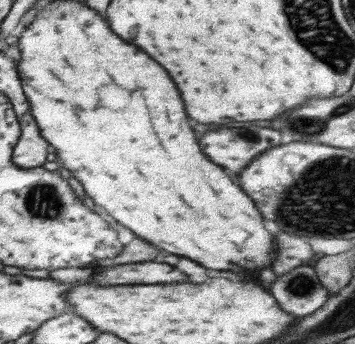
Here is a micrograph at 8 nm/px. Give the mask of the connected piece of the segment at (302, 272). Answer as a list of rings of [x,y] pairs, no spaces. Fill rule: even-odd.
[[[307,265],[292,270],[292,274],[280,276],[272,286],[272,294],[276,294],[276,300],[286,312],[302,317],[314,314],[329,300],[320,274]]]

